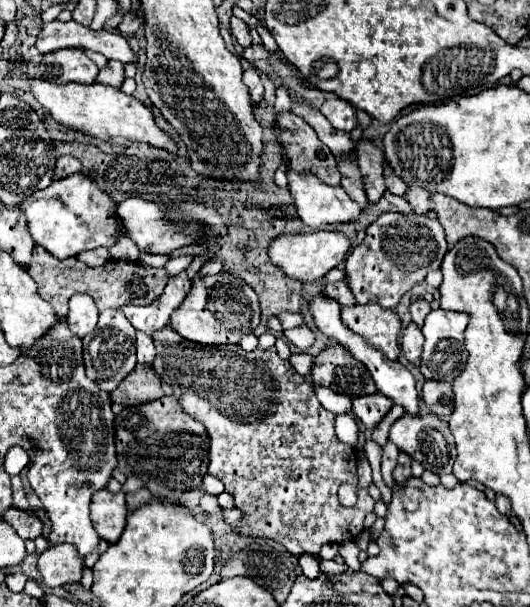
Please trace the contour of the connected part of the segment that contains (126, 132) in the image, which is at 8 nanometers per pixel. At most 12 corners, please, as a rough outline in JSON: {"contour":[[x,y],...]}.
{"contour":[[32,78],[56,122],[110,144],[176,152],[150,108],[96,82]]}

